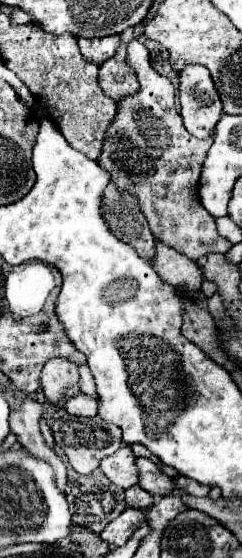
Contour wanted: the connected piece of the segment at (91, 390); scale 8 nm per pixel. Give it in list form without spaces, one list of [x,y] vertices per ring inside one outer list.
[[[85,363],[83,365],[80,365],[78,369],[80,375],[79,384],[81,391],[95,399],[98,399],[94,378],[89,366],[87,365],[87,363]]]

